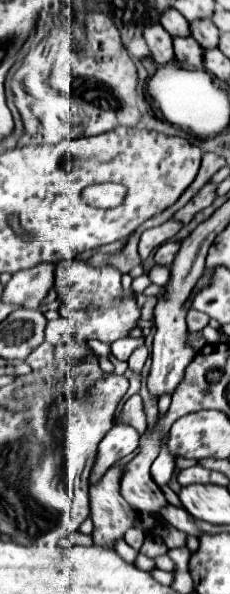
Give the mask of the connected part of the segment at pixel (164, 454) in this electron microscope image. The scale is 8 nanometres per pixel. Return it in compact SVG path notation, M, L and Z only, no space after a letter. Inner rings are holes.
M167 434L167 436L163 438L161 452L151 466L151 476L160 487L169 482L176 469L174 457L169 454L166 446L168 437L169 435Z

